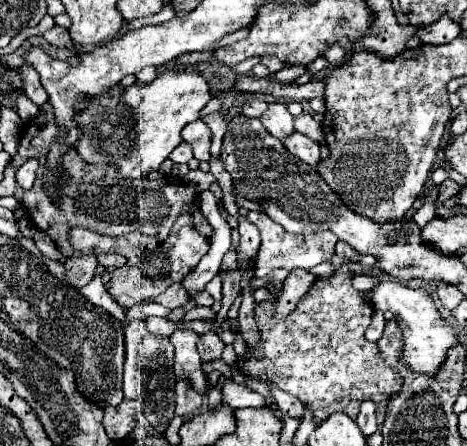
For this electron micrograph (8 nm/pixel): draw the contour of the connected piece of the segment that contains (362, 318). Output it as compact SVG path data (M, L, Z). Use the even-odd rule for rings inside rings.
M335 267L333 275L317 277L305 297L285 319L275 317L275 299L267 299L255 307L259 341L239 355L237 371L247 377L275 383L279 389L295 395L313 411L313 419L321 423L333 411L343 411L357 419L365 399L373 403L387 401L403 387L401 375L391 371L379 357L377 343L365 339L365 329L371 323L373 303L365 293L353 289L353 271Z

